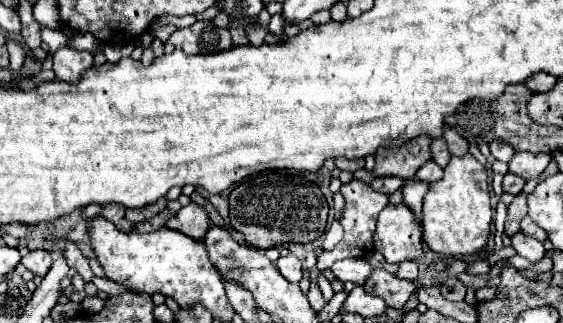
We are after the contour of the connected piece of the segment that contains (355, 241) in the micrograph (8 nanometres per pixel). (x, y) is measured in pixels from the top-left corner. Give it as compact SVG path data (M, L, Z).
M352 180L350 184L344 184L340 192L342 192L342 196L346 200L344 212L342 212L342 218L340 218L340 224L344 228L344 238L330 252L324 250L318 256L316 268L320 272L328 270L336 260L344 260L344 258L366 258L372 252L372 236L374 236L378 212L388 204L388 196L386 194L376 192L370 184L364 184L362 180Z

